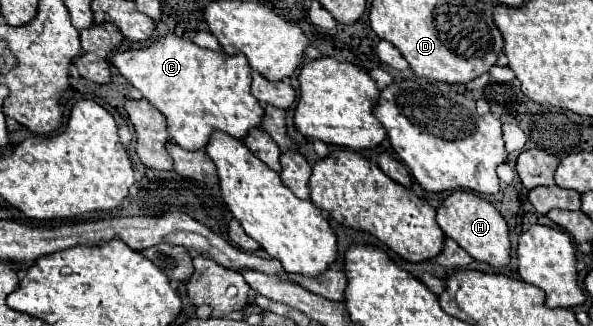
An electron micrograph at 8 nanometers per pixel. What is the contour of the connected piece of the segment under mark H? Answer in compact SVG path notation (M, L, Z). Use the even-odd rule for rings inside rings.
M454 191L438 207L438 225L452 237L470 257L484 261L492 267L504 267L510 259L510 239L508 225L502 213L484 197L478 197L472 191Z

